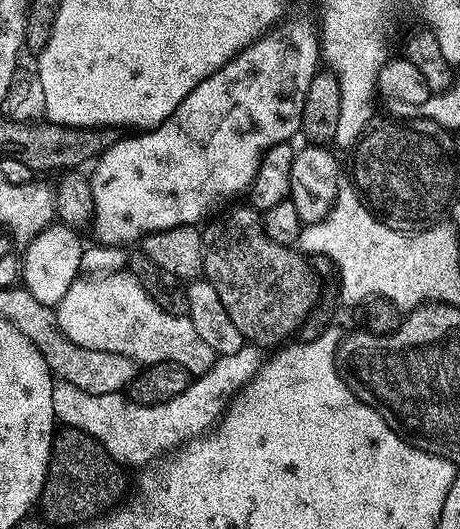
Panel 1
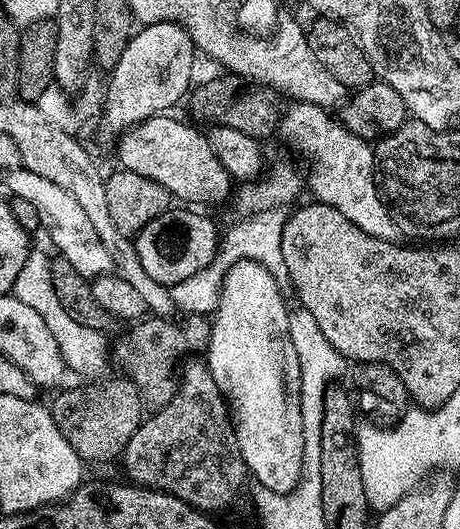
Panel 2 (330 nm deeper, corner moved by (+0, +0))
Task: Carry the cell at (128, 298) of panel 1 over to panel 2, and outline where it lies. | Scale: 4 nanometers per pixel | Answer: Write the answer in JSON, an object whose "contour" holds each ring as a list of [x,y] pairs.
{"contour":[[[36,250],[29,253],[26,265],[24,265],[21,273],[18,274],[18,278],[15,280],[12,294],[16,296],[20,302],[25,303],[26,306],[33,307],[38,314],[42,315],[42,320],[46,322],[46,326],[50,329],[50,334],[53,335],[55,342],[58,343],[59,350],[62,352],[64,365],[71,373],[74,371],[84,376],[82,378],[94,378],[97,377],[94,375],[100,373],[105,368],[107,360],[110,360],[110,352],[108,348],[106,350],[106,346],[102,342],[102,340],[104,340],[103,333],[82,326],[81,323],[75,322],[74,319],[66,314],[65,308],[58,302],[58,294],[54,291],[49,256],[47,257],[40,252],[36,252]]]}

